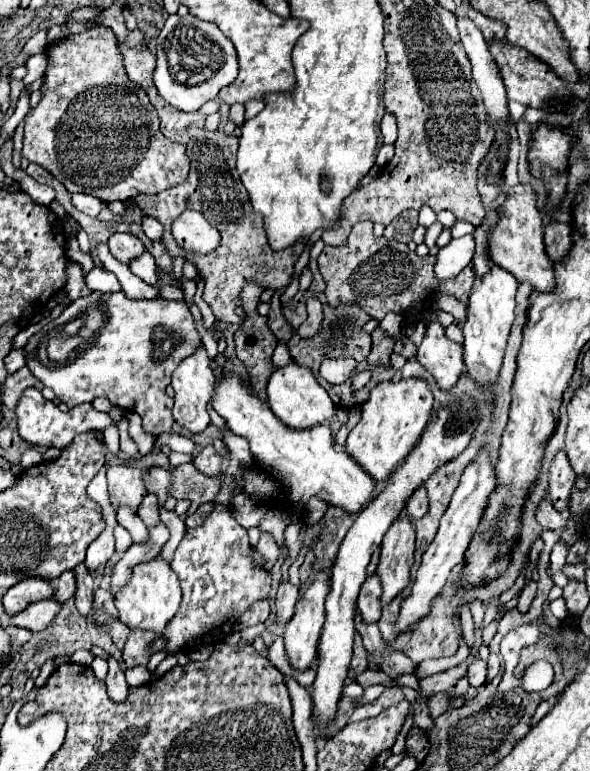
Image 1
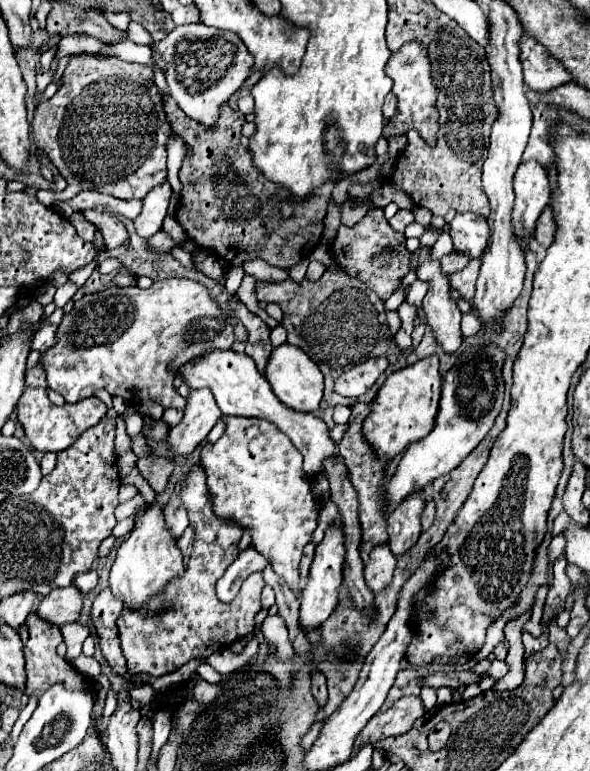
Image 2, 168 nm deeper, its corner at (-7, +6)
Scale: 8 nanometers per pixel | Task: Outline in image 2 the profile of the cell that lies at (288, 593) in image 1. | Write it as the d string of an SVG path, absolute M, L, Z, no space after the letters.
M223 417L227 429L217 443L205 443L201 449L201 465L207 475L207 491L215 517L237 523L243 531L251 529L251 545L271 563L273 571L287 581L297 593L299 561L303 547L311 541L317 527L317 501L311 483L303 477L303 455L291 445L289 437L279 433L271 421L255 417Z

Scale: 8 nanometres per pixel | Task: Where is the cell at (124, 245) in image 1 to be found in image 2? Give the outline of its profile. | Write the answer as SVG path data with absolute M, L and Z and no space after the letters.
M89 209L89 211L85 211L85 219L97 227L97 231L103 235L103 241L109 249L115 249L129 239L125 225L107 211L101 213L101 211Z

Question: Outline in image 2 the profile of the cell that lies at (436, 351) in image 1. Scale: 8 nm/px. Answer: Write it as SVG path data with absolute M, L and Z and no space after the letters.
M427 257L417 267L417 279L429 283L429 291L423 299L423 313L427 323L433 327L437 343L447 351L453 353L461 345L461 311L457 303L451 299L449 277L441 271L439 259Z

